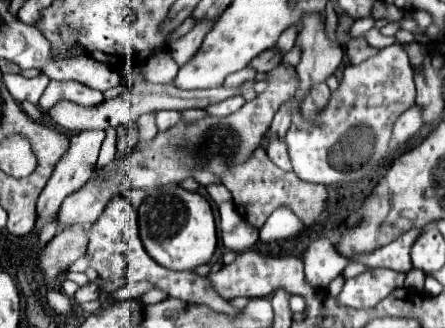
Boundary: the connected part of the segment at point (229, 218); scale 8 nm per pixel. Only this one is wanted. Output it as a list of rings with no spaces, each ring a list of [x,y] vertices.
[[[222,203],[222,205],[218,205],[218,211],[220,211],[220,229],[222,229],[222,233],[232,231],[232,229],[242,221],[232,203]]]

